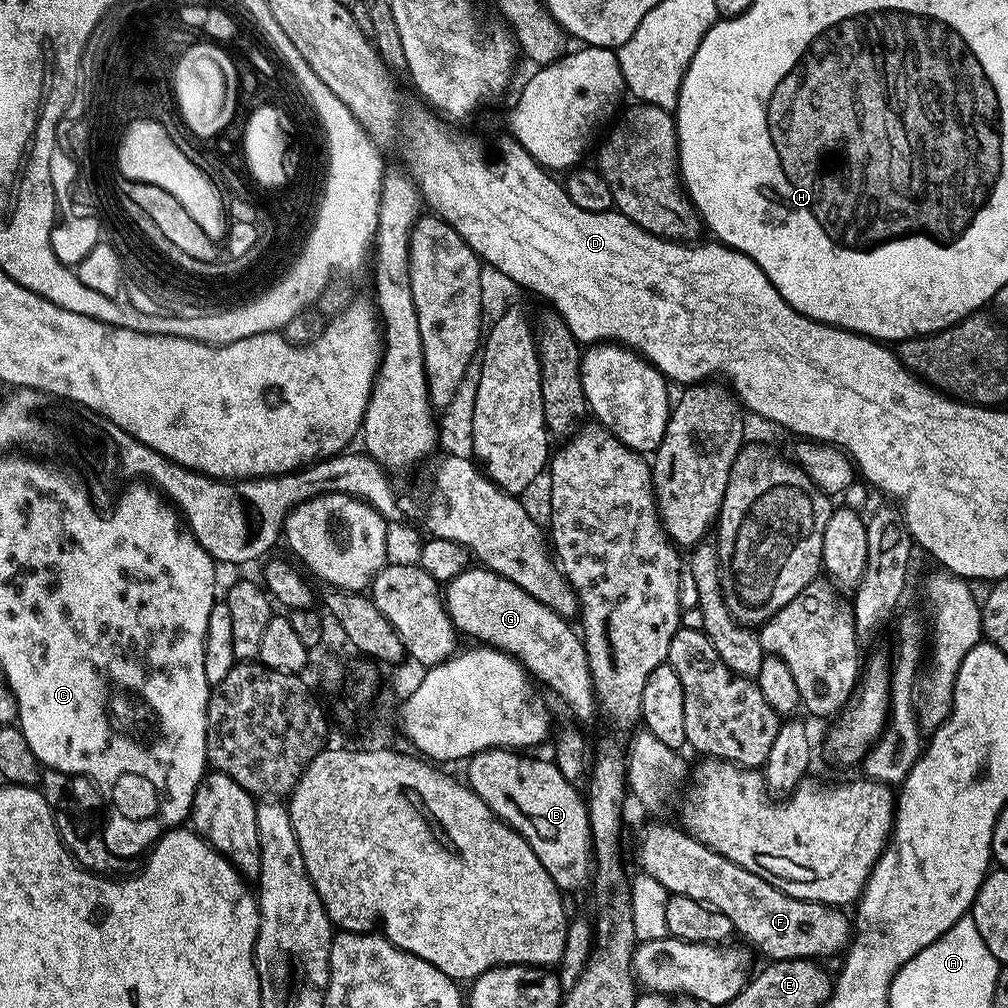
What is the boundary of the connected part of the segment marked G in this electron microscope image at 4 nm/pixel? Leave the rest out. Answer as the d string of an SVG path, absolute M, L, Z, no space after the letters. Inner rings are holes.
M469 566L462 574L458 574L452 580L447 581L442 588L442 599L444 609L447 610L452 624L456 627L457 633L473 636L473 641L481 642L483 645L499 648L520 661L529 673L545 689L557 692L564 699L564 704L580 720L588 720L595 712L598 712L598 701L596 691L592 685L590 666L586 658L584 642L579 631L571 628L569 621L560 616L550 606L538 602L514 582L502 578L496 572L483 566Z

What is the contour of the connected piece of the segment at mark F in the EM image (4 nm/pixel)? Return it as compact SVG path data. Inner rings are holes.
M648 824L640 832L640 841L636 844L636 856L640 859L639 871L650 878L658 878L666 891L674 896L694 898L699 904L707 904L709 908L726 914L730 918L735 935L745 936L747 943L753 949L757 948L762 955L768 956L769 961L774 960L806 960L809 958L824 958L843 953L849 947L854 931L853 921L847 911L836 906L815 904L812 900L799 900L758 878L758 874L750 874L742 866L730 862L713 848L707 848L698 842L687 830L670 824Z

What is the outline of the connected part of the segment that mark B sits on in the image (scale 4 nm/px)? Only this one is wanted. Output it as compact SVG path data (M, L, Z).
M487 748L475 752L467 761L466 783L490 806L500 820L505 820L538 854L538 862L546 866L546 874L561 893L569 894L589 883L594 868L592 831L588 806L575 783L563 777L551 760L539 760L536 754L525 754L510 748Z

